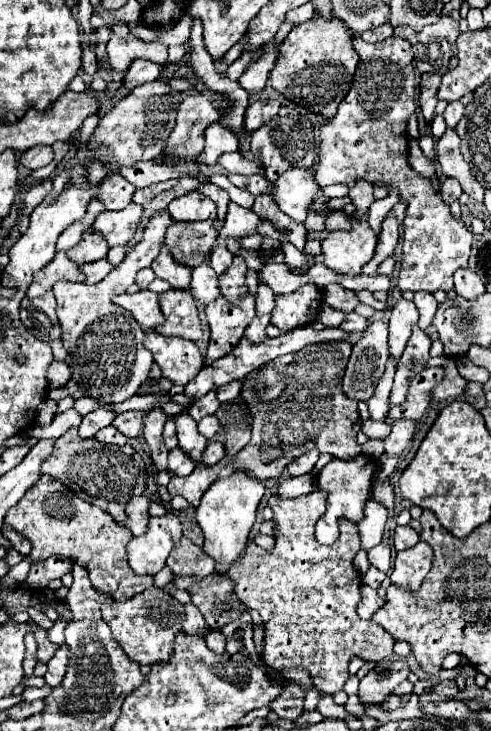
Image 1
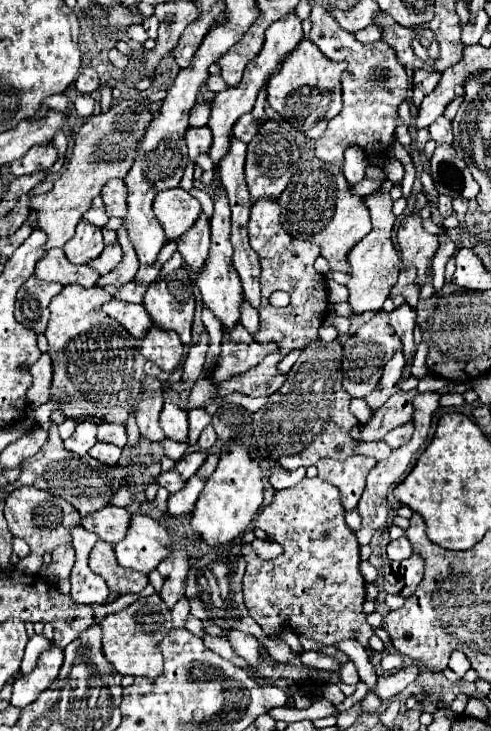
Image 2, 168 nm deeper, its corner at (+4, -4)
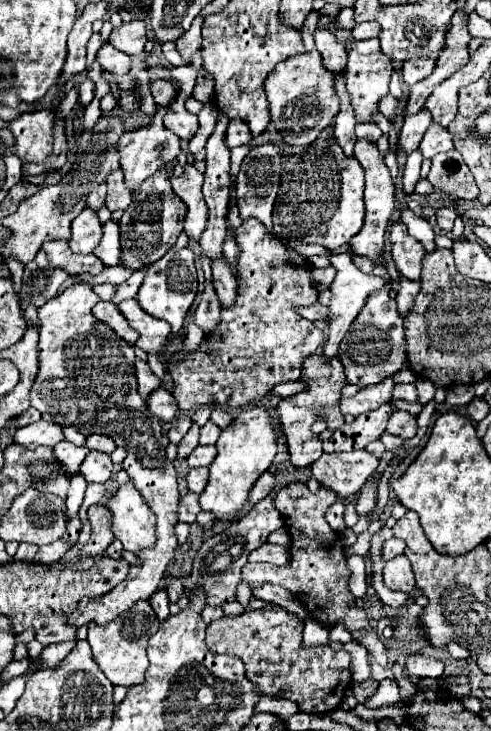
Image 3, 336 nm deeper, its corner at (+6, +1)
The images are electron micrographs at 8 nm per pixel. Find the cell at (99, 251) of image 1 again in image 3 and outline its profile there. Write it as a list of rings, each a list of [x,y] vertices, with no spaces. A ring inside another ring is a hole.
[[[83,209],[79,213],[79,217],[71,223],[71,231],[73,235],[69,239],[69,247],[75,253],[83,253],[83,255],[89,255],[103,237],[101,221],[91,209]]]

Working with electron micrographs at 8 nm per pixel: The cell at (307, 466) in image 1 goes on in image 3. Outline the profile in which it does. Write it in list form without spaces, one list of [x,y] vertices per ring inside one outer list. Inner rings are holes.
[[[267,471],[267,473],[263,473],[263,477],[259,477],[259,481],[255,483],[255,489],[251,489],[251,501],[249,503],[259,503],[267,495],[271,495],[273,489],[275,489],[275,473]]]

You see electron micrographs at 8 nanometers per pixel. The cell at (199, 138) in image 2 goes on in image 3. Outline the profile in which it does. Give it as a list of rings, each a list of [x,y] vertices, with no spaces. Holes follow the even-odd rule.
[[[179,95],[175,99],[175,105],[171,107],[171,109],[175,109],[175,113],[171,113],[171,117],[167,117],[167,129],[177,133],[183,141],[189,141],[199,129],[199,121],[197,121],[197,115],[187,113],[183,103],[185,103],[185,99]]]

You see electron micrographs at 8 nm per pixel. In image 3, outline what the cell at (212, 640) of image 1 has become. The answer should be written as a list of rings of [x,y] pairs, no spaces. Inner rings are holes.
[[[271,605],[261,611],[245,611],[245,615],[241,617],[223,617],[219,621],[213,621],[207,627],[205,643],[213,653],[237,655],[245,663],[247,679],[255,681],[259,689],[263,689],[263,693],[295,701],[299,705],[299,711],[307,713],[331,711],[343,701],[343,693],[351,681],[349,653],[333,651],[331,647],[301,647],[301,633],[303,633],[303,623],[299,623],[295,615],[287,613],[279,605]]]

